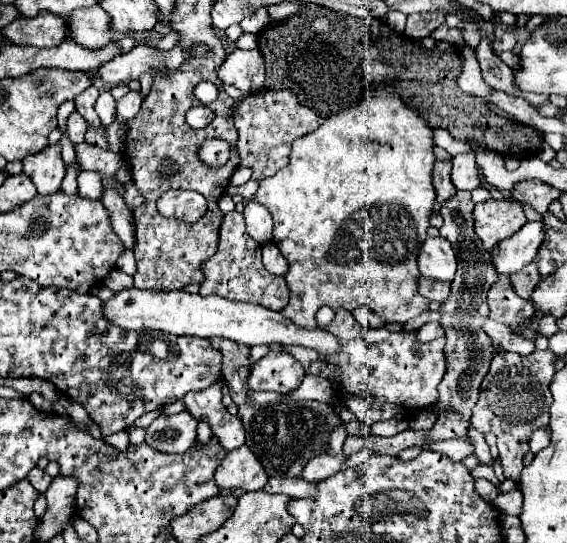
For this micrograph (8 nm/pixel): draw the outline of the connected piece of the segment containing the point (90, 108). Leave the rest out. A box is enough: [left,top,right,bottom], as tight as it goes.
[76,87,102,127]

